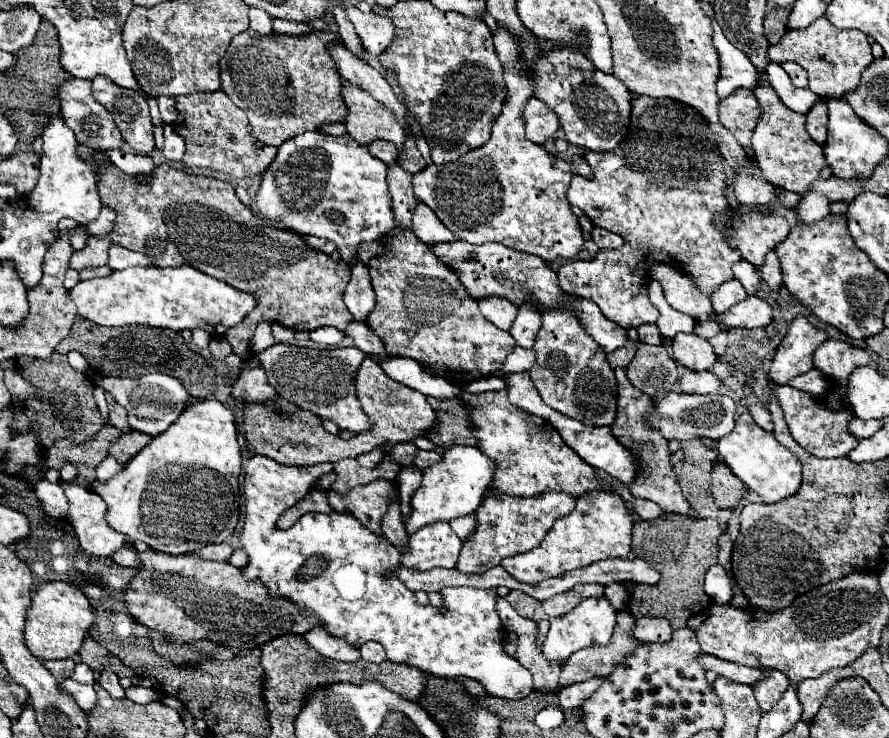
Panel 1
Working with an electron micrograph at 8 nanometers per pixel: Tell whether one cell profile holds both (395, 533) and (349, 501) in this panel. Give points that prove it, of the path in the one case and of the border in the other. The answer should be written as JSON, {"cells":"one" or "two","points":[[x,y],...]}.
{"cells":"two","points":[[384,537],[384,533],[382,533],[382,519],[388,513],[390,505],[393,505],[393,502],[398,499]]}

